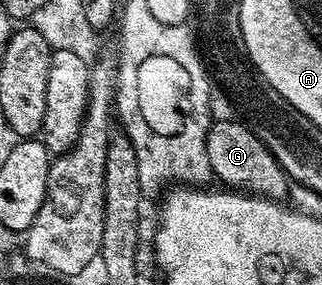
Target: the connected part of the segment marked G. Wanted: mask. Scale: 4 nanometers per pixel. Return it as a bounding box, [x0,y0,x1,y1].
[207,122,289,201]

